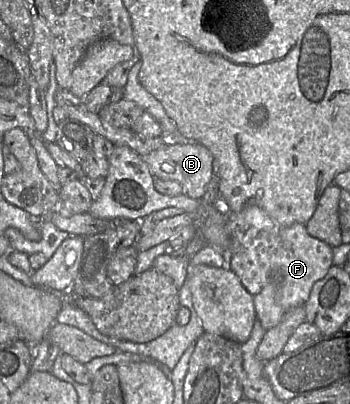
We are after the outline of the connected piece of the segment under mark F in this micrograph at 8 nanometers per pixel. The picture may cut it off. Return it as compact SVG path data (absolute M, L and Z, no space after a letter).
M249 206L239 212L226 212L226 229L229 233L230 261L227 266L253 298L255 320L267 331L275 327L291 309L304 306L312 285L323 278L332 266L333 248L310 236L305 225L294 223L281 226L257 206Z

